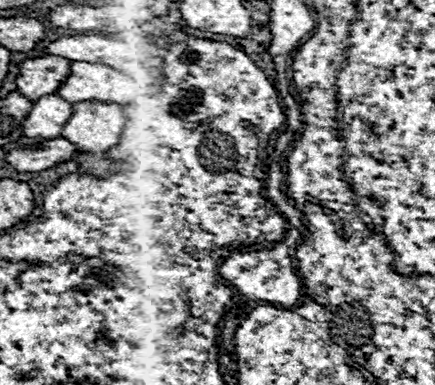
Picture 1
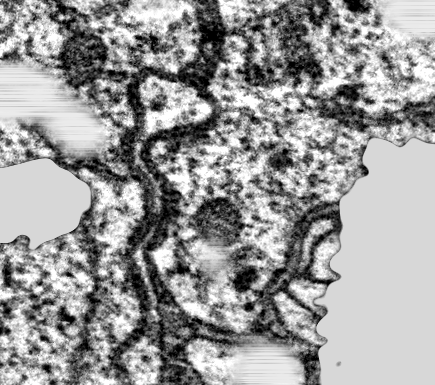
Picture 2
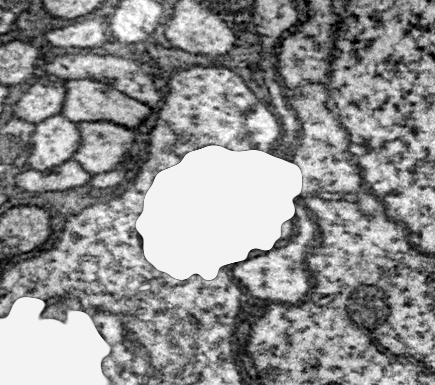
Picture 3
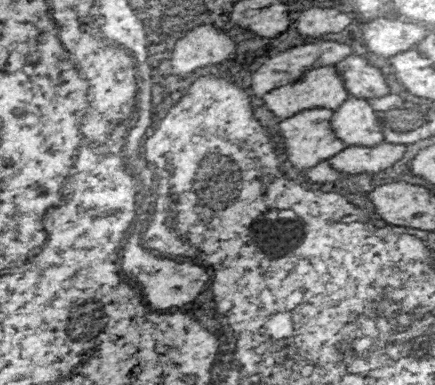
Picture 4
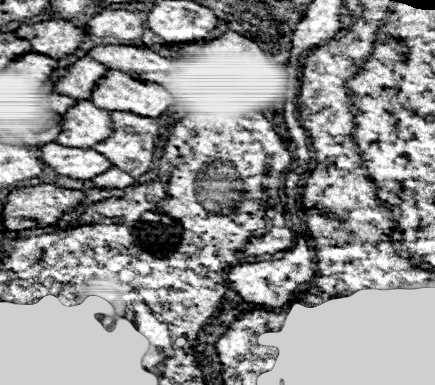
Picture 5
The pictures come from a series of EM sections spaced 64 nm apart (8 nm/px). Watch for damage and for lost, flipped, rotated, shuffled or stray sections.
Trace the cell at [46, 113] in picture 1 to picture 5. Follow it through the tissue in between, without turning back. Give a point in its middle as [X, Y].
[85, 127]

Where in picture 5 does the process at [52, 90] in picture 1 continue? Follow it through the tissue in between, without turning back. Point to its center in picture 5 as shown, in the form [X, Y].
[85, 75]

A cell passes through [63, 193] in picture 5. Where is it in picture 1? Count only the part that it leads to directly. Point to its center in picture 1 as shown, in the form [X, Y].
[8, 202]

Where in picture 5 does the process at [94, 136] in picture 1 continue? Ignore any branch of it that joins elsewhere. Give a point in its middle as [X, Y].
[132, 148]

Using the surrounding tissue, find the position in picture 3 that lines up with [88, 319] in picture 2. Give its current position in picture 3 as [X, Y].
[330, 50]

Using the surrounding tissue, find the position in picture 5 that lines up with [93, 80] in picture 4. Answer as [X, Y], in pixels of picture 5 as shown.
[341, 80]

